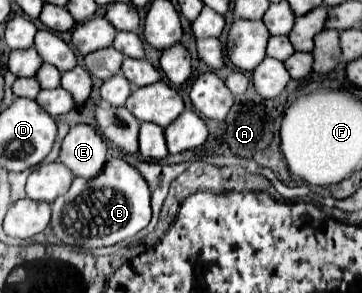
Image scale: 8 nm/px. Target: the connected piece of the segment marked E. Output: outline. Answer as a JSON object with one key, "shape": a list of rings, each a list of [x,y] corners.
{"shape":[[[74,125],[62,141],[60,161],[74,177],[96,177],[106,163],[106,143],[90,125]]]}

